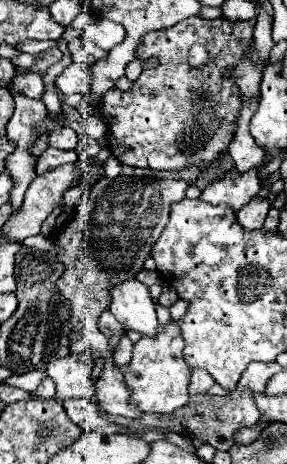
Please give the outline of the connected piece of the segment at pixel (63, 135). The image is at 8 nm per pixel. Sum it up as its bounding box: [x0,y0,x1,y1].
[48,127,78,149]

